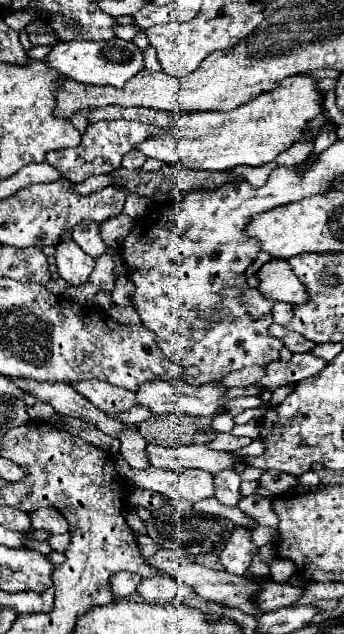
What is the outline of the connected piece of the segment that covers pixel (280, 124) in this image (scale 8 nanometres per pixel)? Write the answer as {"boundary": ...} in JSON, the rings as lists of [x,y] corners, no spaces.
{"boundary":[[[299,74],[285,78],[275,90],[259,94],[255,100],[231,110],[229,114],[165,114],[163,110],[105,106],[101,110],[93,110],[89,120],[123,118],[159,126],[165,134],[151,136],[137,146],[143,156],[159,158],[191,170],[231,170],[241,164],[263,166],[271,162],[277,154],[297,142],[305,124],[321,112],[325,112],[323,96],[315,90],[315,80]]]}

